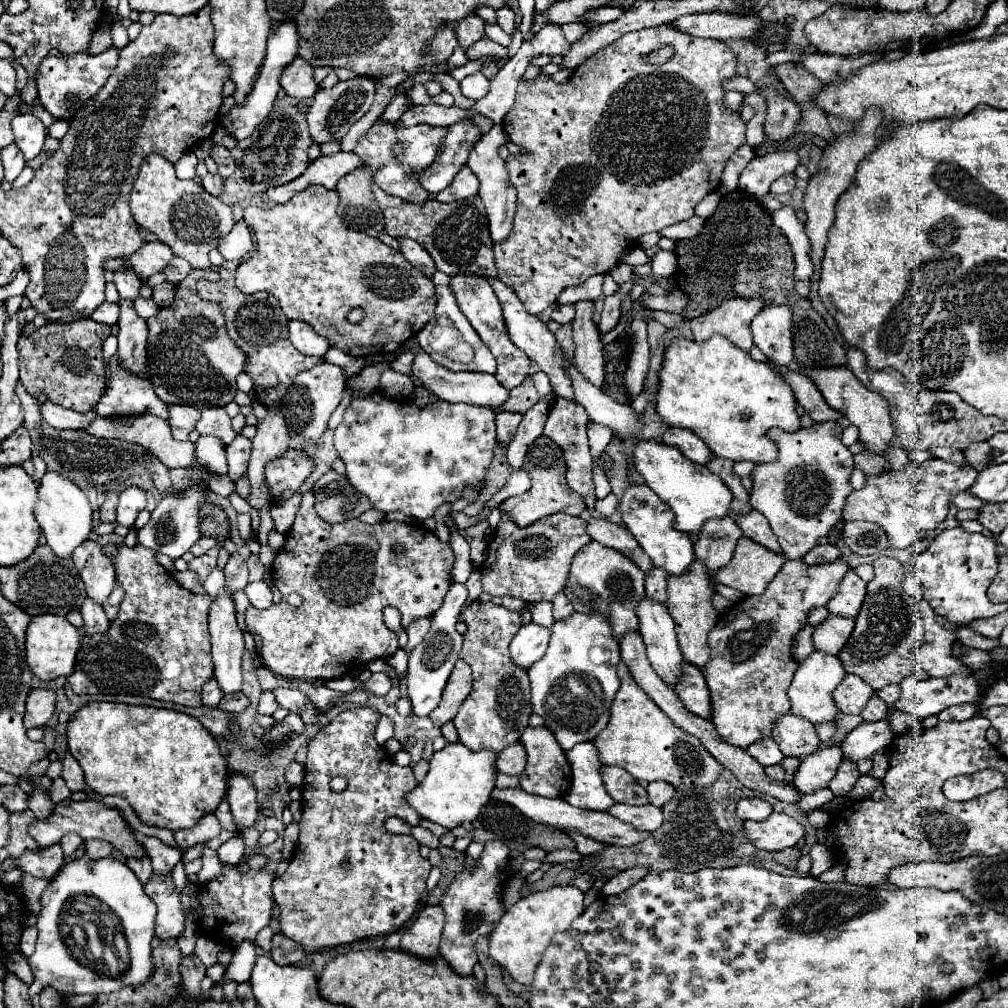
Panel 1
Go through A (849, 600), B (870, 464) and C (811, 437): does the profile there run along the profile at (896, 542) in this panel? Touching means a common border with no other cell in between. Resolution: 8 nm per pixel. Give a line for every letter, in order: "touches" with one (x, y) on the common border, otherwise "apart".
A: apart
B: touches (878, 475)
C: touches (845, 503)

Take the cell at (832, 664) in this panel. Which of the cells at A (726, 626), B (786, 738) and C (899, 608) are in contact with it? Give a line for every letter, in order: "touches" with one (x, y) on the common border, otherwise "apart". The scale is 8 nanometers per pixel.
A: touches (788, 688)
B: touches (803, 719)
C: touches (842, 665)

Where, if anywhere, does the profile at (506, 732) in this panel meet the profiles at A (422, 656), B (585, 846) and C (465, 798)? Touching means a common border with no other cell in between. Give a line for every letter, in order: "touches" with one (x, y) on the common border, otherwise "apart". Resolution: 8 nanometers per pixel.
A: touches (461, 646)
B: apart
C: touches (476, 750)

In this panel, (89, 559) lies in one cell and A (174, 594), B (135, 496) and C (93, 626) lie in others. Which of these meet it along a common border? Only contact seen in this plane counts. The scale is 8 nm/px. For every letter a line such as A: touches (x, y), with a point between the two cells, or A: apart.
A: touches (109, 562)
B: apart
C: touches (93, 600)

